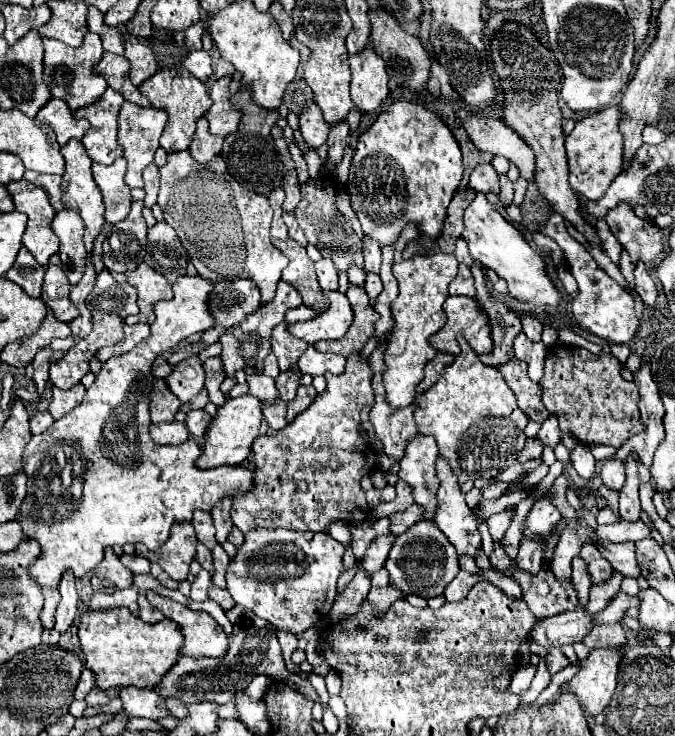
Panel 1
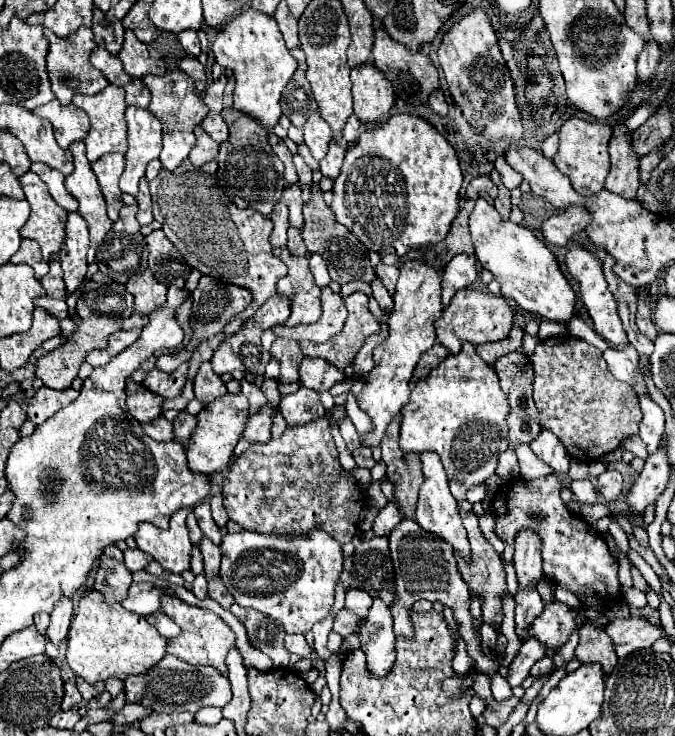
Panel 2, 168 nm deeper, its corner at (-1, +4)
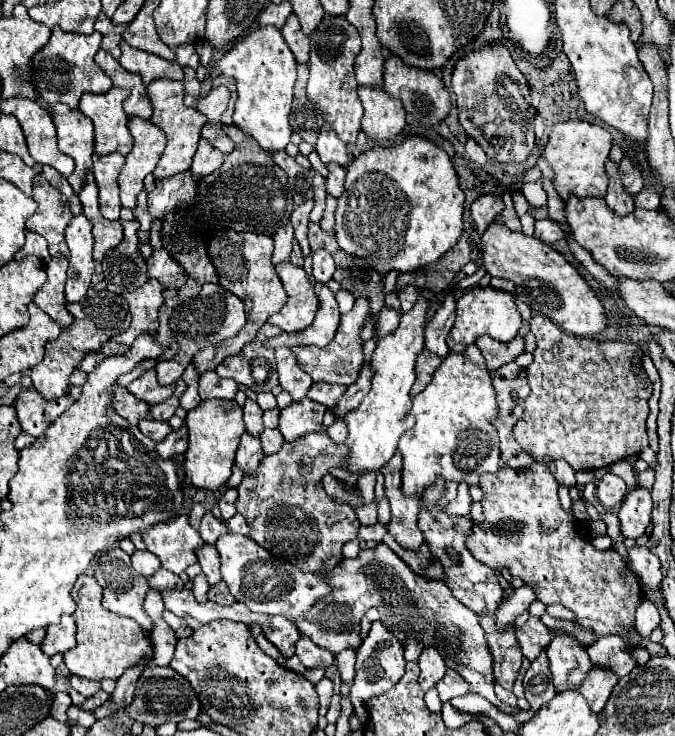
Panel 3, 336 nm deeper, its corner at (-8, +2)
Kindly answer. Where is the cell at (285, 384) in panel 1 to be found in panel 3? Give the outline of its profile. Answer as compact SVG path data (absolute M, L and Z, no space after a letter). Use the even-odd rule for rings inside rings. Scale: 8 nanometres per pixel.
M243 433L241 437L241 445L237 451L237 465L247 473L251 473L253 469L257 469L257 465L263 459L263 447L261 447L261 439L259 437L251 437L249 433Z

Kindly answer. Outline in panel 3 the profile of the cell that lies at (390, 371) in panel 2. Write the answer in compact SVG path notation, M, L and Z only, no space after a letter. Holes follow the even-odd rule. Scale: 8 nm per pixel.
M419 289L419 303L411 307L407 315L401 317L399 327L383 337L373 351L371 363L375 369L371 391L365 395L361 405L355 411L349 411L345 417L349 437L345 445L351 449L347 457L349 471L379 471L395 453L399 437L415 425L415 419L409 417L411 397L409 391L415 383L415 361L419 353L425 349L425 327L427 313L433 307L437 295L431 289Z

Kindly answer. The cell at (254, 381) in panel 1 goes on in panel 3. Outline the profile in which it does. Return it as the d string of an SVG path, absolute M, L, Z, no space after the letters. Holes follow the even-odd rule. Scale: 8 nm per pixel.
M247 399L245 407L243 407L243 413L245 413L245 427L247 427L247 431L249 431L251 435L259 435L259 433L263 431L263 421L261 421L263 411L261 411L261 407L257 405L257 401Z

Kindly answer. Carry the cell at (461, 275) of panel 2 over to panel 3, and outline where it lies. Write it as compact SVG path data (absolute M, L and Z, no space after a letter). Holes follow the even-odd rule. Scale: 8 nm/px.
M451 287L445 293L443 303L439 305L439 309L435 311L433 319L427 323L425 329L425 349L429 349L431 353L439 353L441 357L447 357L449 353L445 337L451 331L455 319L455 289L457 287Z

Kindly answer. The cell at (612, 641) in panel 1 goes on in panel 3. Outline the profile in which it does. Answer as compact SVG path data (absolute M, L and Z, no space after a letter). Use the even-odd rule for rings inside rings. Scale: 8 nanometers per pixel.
M593 665L593 669L589 669L587 677L583 679L583 685L579 687L579 691L589 701L591 709L595 713L599 713L605 707L617 681L619 681L619 677L615 677L615 673L611 673L611 669L599 669L599 665Z

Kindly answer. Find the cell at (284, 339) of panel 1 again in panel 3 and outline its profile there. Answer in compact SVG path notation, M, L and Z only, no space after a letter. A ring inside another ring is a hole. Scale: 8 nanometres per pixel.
M287 347L275 349L275 359L277 359L277 373L279 373L281 387L287 393L291 393L293 401L301 401L313 383L311 377L307 377L307 373L299 369L299 363L295 361L295 355L291 349Z

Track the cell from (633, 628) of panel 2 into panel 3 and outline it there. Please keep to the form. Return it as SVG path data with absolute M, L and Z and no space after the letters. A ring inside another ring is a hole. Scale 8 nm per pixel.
M615 635L597 639L593 645L587 647L587 653L595 665L611 667L619 677L625 677L635 667L633 649L627 649L627 641Z

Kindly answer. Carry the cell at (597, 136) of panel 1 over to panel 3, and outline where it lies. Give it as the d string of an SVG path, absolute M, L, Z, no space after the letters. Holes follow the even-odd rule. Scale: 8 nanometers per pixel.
M565 121L555 125L549 135L549 143L543 151L545 159L555 171L555 189L561 199L567 199L571 193L577 197L605 197L607 193L607 173L605 161L611 151L611 133L603 127L591 125L587 121Z

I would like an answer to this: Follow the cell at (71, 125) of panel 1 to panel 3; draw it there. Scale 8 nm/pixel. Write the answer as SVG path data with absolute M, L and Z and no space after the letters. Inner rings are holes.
M51 105L51 115L57 127L57 139L59 149L75 159L75 173L67 179L75 193L79 193L79 185L83 183L83 177L87 169L91 169L91 155L93 155L93 125L79 113L77 109L67 109L65 105Z

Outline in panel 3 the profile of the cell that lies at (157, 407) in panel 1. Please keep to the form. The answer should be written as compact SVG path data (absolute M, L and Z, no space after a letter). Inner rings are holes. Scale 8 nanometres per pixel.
M115 385L113 389L115 397L113 397L113 407L115 411L125 417L131 425L137 425L141 419L153 419L151 415L151 405L147 405L145 401L135 399L133 393L127 393L127 387L123 385Z

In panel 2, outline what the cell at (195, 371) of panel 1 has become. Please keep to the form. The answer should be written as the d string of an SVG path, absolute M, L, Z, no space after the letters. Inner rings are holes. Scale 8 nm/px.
M182 363L174 373L162 373L160 369L152 369L142 381L142 385L164 399L178 397L186 383L186 373L188 373L188 363Z

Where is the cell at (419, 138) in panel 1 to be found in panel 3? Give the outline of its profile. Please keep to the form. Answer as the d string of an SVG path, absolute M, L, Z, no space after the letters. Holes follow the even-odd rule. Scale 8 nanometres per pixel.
M405 135L401 141L397 141L395 145L391 147L383 147L383 145L377 145L365 153L361 153L357 159L353 159L349 165L347 165L347 179L345 179L345 191L343 195L339 197L339 205L337 205L337 211L335 211L335 235L337 235L337 243L343 251L351 253L351 255L357 255L357 257L363 257L371 263L373 269L377 269L379 273L383 271L389 271L389 269L397 269L399 273L407 273L407 271L415 271L415 269L421 269L423 265L427 263L433 263L437 261L445 251L449 251L451 247L455 247L457 243L457 237L463 233L463 207L465 207L465 193L463 189L459 187L459 175L457 175L457 169L453 167L453 161L449 159L449 155L437 147L433 141L421 137L421 135Z

